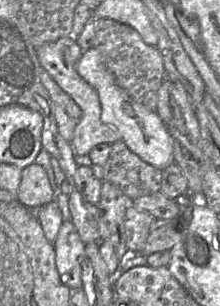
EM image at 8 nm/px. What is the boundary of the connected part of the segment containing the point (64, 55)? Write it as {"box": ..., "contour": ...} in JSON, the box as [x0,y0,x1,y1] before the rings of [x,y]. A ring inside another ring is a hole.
{"box":[36,36,121,155],"contour":[[[77,36],[62,37],[54,42],[41,45],[36,48],[38,61],[43,69],[55,80],[60,88],[79,106],[82,115],[77,122],[71,140],[75,155],[89,154],[90,150],[102,143],[112,144],[121,140],[121,135],[116,128],[112,128],[101,121],[101,104],[98,92],[87,83],[77,72],[76,64],[83,50],[76,43]]]}

